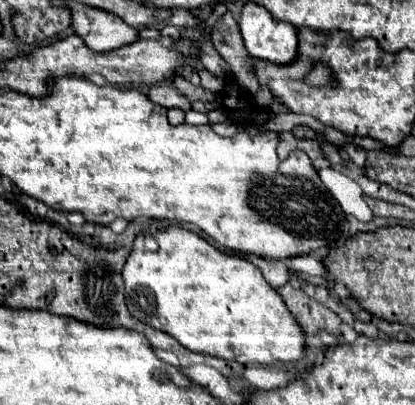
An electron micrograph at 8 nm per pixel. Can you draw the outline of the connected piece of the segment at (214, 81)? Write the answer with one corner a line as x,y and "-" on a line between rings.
200,69
198,75
200,75
200,79
202,79
202,87
208,89
208,91
220,91
220,89
224,87
224,81
222,81
220,77
212,75
212,73
206,71
206,69

